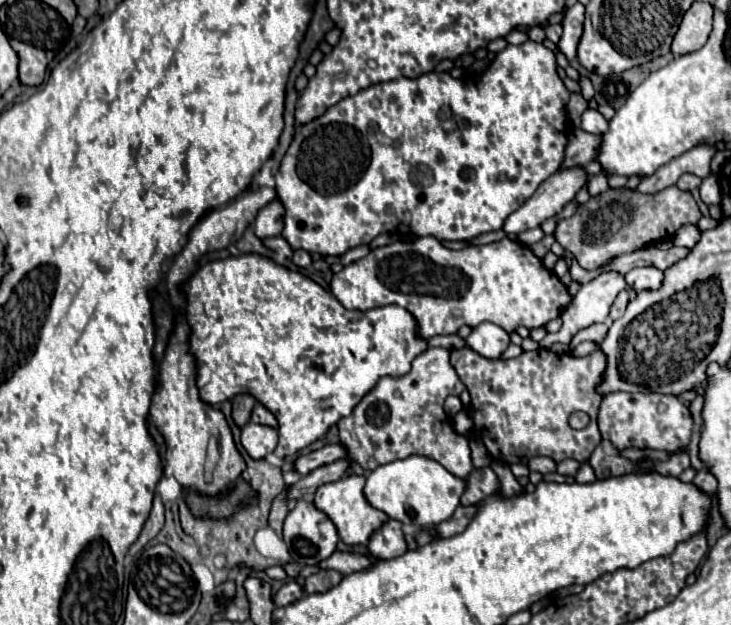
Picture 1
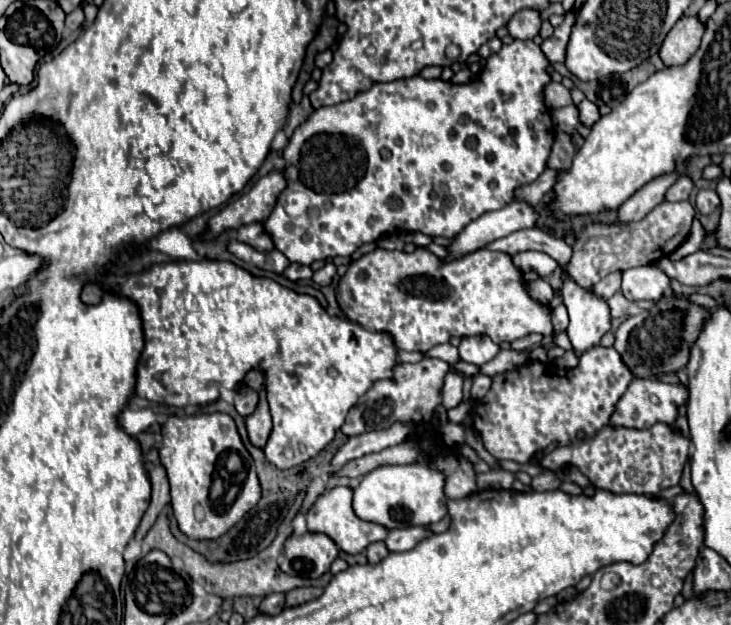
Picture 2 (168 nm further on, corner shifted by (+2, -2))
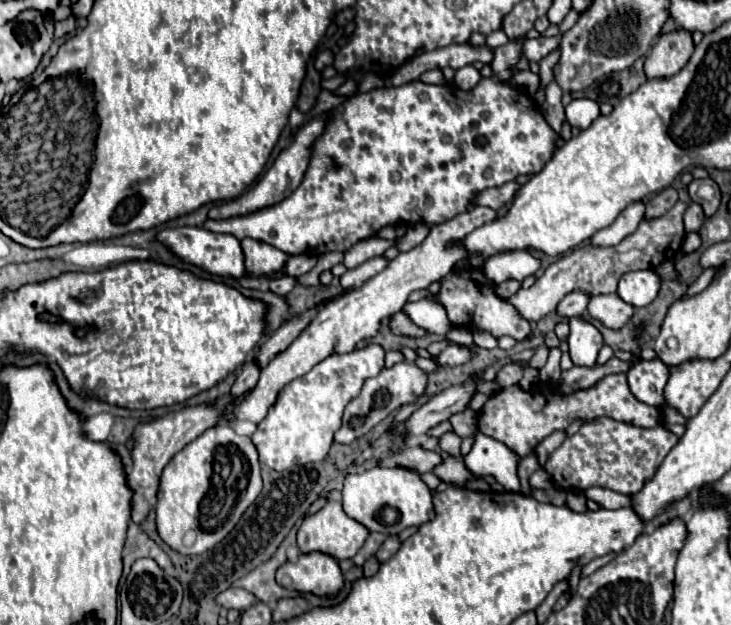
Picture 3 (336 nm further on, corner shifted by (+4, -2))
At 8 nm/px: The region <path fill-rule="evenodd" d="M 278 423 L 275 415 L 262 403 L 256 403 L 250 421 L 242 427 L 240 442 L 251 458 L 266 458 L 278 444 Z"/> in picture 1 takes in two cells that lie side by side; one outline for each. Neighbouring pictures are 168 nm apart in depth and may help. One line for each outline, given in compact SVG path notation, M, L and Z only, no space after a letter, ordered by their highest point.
M256 403L252 412L250 421L256 424L265 424L266 426L278 428L278 423L275 419L275 415L269 411L262 403Z
M247 421L242 427L240 442L251 458L266 458L278 444L278 431L275 427Z

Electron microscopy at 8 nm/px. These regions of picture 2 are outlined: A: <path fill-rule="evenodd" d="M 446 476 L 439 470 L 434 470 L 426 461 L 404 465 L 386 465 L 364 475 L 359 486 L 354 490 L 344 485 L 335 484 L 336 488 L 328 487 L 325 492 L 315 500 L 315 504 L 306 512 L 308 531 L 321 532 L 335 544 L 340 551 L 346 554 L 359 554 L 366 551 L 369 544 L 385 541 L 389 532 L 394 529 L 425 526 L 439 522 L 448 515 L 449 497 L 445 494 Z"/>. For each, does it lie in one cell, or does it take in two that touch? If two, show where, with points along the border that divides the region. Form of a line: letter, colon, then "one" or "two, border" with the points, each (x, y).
A: two, border (353, 490), (352, 509), (363, 519), (380, 523), (390, 530)

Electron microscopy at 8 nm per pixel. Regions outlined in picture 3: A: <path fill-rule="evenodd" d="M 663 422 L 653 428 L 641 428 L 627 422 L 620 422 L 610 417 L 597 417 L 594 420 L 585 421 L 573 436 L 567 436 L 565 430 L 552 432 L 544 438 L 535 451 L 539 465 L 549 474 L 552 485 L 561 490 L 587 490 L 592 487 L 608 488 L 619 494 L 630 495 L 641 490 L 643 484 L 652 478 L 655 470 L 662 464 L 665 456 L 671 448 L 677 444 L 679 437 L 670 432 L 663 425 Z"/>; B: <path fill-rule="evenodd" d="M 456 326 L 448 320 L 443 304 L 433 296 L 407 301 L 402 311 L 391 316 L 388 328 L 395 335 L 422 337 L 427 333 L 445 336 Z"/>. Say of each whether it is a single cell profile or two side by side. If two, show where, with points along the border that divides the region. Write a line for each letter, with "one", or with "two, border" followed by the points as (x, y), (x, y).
A: two, border (567, 436), (546, 456), (542, 466)
B: two, border (402, 310), (415, 324), (427, 332)

